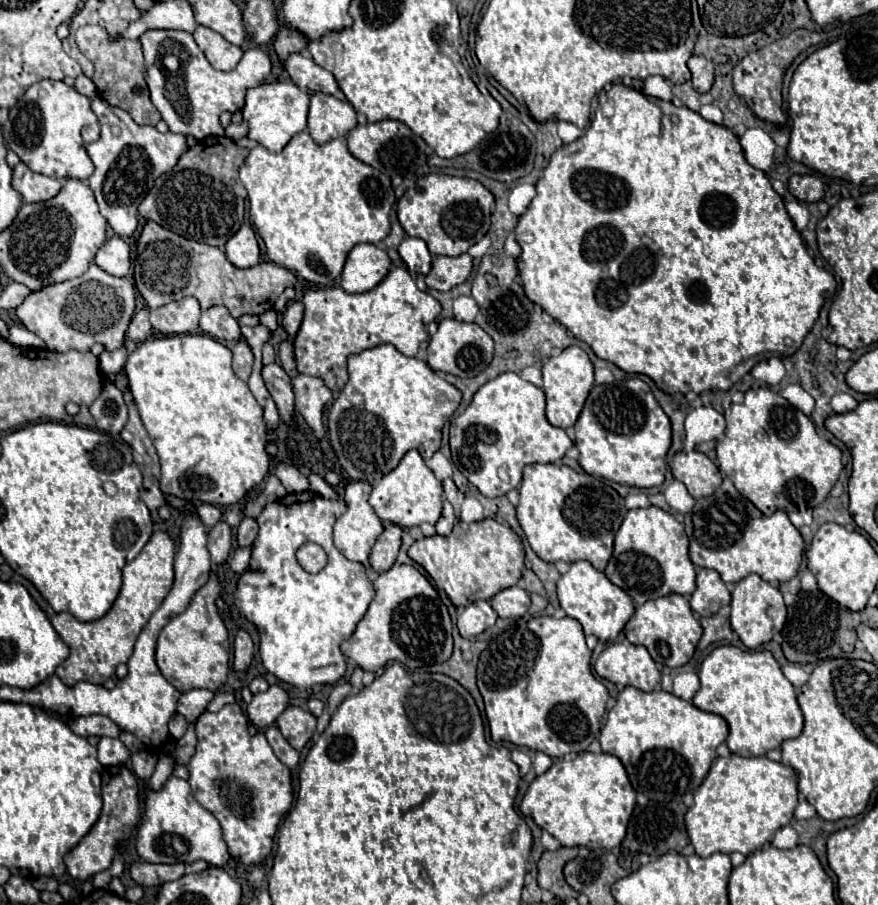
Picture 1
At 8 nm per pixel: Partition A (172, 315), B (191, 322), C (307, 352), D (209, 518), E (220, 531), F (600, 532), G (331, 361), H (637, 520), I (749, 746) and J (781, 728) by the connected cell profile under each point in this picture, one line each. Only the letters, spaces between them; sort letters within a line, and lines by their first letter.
A B
C G
D
E
F
H
I J

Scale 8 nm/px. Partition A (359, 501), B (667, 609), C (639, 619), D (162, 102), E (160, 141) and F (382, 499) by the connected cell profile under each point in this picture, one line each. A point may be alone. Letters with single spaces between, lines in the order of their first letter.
A
B C
D
E
F

